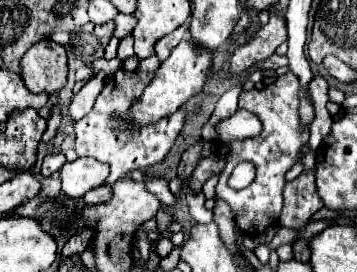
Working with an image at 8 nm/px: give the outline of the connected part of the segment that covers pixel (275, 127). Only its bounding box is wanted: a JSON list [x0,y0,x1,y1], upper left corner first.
[217,72,309,234]

